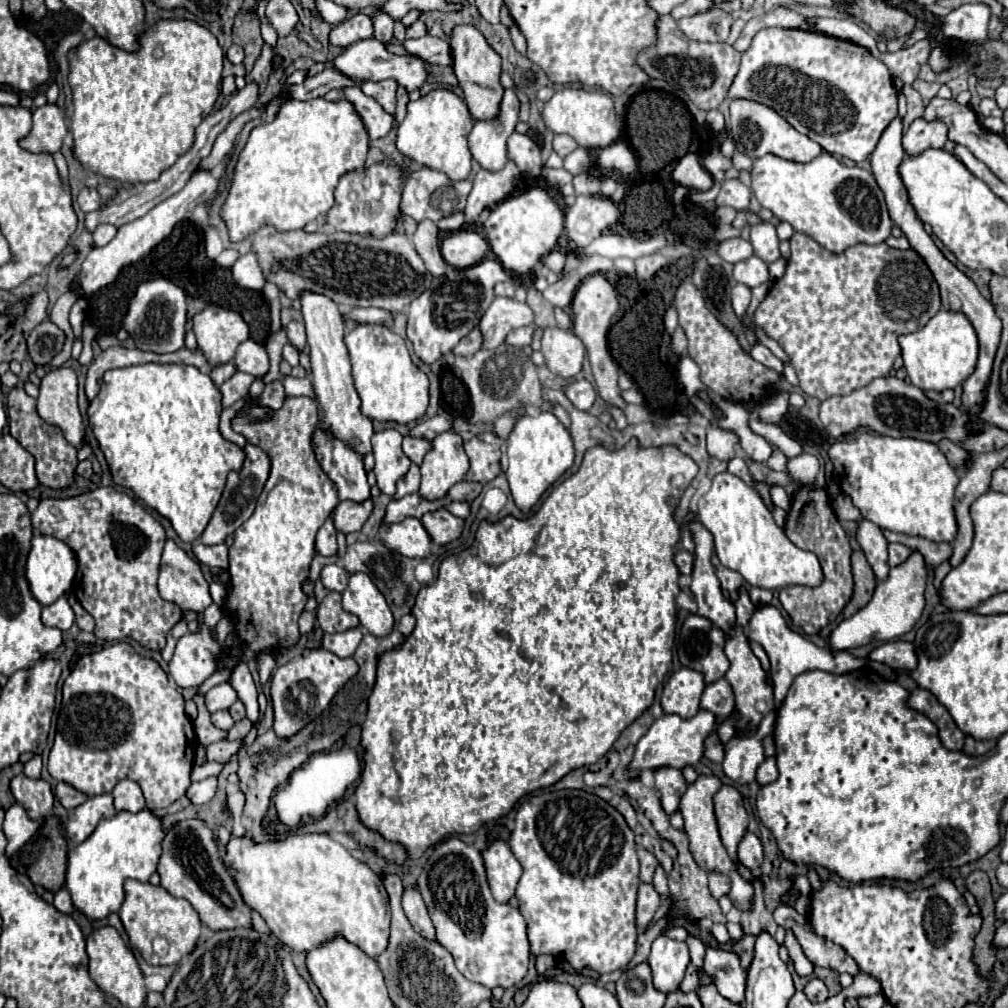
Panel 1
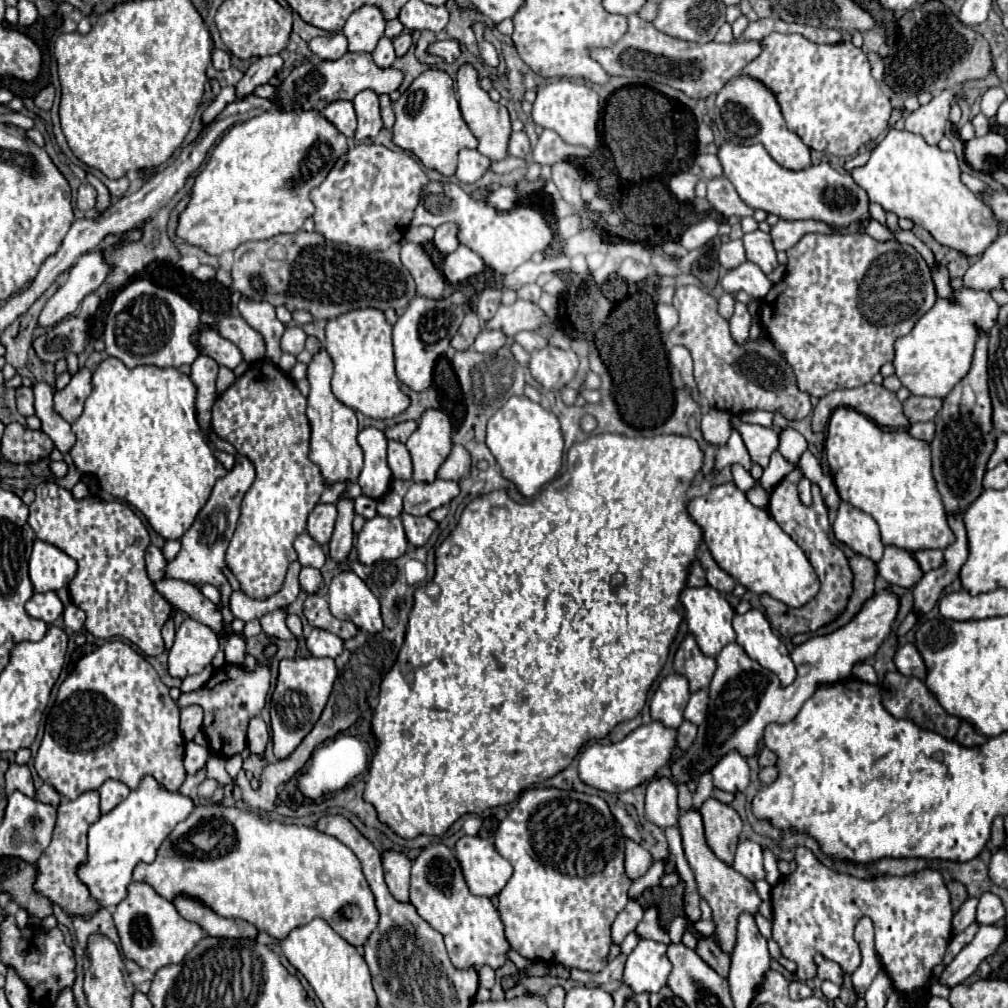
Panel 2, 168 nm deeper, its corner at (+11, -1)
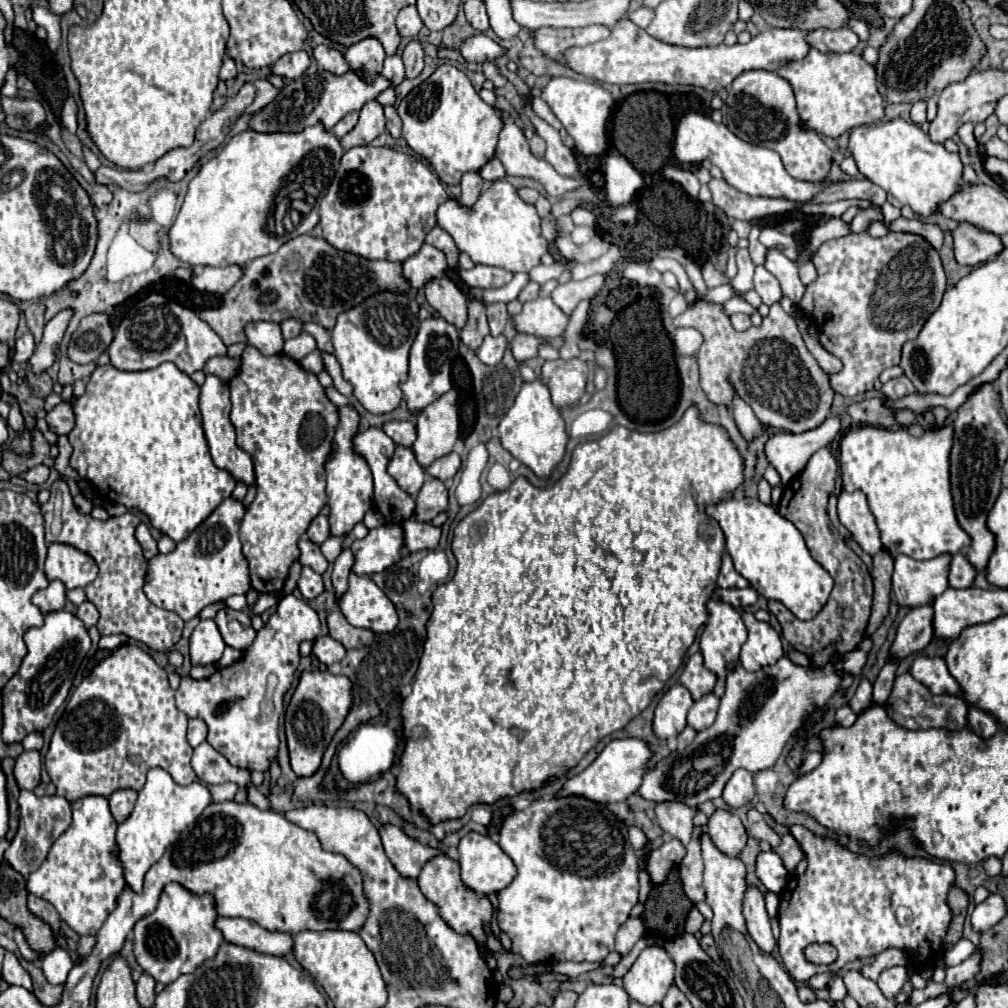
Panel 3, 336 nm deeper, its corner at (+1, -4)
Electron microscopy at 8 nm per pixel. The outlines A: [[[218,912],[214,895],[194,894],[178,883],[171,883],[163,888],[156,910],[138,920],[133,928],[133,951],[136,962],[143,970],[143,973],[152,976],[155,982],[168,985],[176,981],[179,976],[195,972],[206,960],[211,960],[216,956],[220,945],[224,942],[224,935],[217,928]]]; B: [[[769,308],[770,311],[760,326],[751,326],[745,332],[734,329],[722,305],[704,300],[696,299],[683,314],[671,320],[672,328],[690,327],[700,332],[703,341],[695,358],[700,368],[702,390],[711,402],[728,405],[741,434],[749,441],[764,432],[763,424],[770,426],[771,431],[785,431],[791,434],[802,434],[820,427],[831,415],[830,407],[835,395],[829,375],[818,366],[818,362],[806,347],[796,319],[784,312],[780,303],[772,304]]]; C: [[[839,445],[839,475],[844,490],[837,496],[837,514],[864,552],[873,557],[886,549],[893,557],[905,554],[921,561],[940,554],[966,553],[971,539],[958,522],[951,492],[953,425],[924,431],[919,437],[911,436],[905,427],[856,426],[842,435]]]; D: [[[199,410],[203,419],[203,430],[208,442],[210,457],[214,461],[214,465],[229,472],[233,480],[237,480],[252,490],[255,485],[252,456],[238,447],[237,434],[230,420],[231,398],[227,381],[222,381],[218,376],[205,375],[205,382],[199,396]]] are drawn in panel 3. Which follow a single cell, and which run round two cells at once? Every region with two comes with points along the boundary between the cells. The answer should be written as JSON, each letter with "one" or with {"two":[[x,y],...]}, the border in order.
{"A":"one","B":{"two":[[731,409],[731,399],[738,394],[751,408],[762,425]]},"C":{"two":[[844,490],[859,489],[865,495],[883,548]]},"D":"one"}

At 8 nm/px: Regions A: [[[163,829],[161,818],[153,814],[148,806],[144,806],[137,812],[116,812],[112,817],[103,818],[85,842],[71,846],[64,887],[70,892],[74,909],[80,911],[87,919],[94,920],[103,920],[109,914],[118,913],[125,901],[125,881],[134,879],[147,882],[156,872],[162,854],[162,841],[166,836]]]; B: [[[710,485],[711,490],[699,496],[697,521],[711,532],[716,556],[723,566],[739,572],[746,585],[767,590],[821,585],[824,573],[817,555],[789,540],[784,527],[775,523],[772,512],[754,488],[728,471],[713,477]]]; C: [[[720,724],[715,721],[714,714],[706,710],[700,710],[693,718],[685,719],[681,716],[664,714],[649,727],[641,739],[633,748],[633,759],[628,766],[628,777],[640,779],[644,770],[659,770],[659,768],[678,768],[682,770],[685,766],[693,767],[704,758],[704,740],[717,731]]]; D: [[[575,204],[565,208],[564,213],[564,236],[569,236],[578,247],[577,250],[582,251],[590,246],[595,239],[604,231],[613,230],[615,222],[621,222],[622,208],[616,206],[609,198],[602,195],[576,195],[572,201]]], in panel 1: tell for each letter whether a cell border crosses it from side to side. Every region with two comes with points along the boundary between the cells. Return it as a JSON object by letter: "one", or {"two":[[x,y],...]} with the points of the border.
{"A":"one","B":"one","C":"one","D":"one"}

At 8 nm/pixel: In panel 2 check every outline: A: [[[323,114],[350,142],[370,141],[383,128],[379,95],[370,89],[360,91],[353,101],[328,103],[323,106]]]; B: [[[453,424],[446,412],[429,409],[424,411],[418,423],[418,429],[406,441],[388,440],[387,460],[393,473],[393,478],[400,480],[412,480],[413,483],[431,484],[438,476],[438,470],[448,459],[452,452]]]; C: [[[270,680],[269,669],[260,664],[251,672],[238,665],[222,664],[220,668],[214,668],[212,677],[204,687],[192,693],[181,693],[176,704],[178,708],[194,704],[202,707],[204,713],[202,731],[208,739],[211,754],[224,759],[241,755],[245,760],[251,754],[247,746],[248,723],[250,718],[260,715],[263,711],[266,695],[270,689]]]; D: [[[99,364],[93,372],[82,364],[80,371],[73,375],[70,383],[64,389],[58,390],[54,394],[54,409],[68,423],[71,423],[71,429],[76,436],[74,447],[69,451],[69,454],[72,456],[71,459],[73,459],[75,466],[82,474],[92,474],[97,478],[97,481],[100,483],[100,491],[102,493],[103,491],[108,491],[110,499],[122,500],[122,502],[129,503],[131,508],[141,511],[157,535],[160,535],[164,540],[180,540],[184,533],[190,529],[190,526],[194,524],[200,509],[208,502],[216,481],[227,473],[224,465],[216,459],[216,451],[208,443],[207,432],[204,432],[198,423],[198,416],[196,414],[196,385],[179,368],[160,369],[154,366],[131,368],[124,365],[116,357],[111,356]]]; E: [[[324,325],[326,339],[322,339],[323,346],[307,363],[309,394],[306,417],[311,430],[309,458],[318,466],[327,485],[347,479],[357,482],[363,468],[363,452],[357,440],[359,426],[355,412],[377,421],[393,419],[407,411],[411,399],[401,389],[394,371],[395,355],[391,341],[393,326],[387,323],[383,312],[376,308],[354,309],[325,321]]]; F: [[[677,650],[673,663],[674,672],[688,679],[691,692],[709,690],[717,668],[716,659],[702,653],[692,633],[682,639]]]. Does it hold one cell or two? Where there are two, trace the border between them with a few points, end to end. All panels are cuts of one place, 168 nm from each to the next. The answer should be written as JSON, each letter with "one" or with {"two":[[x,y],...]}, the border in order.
{"A":{"two":[[352,101],[357,120],[354,131],[355,139]]},"B":{"two":[[406,444],[405,446],[411,459],[412,479]]},"C":"one","D":{"two":[[93,372],[91,374],[91,391],[83,402],[80,414],[71,424]]},"E":{"two":[[324,345],[333,363],[330,379],[331,390],[342,402],[355,411]]},"F":"one"}

